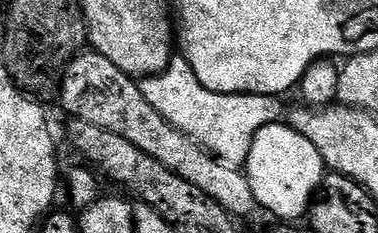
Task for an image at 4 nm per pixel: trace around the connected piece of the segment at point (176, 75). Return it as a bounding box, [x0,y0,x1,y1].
[139,57,285,163]

